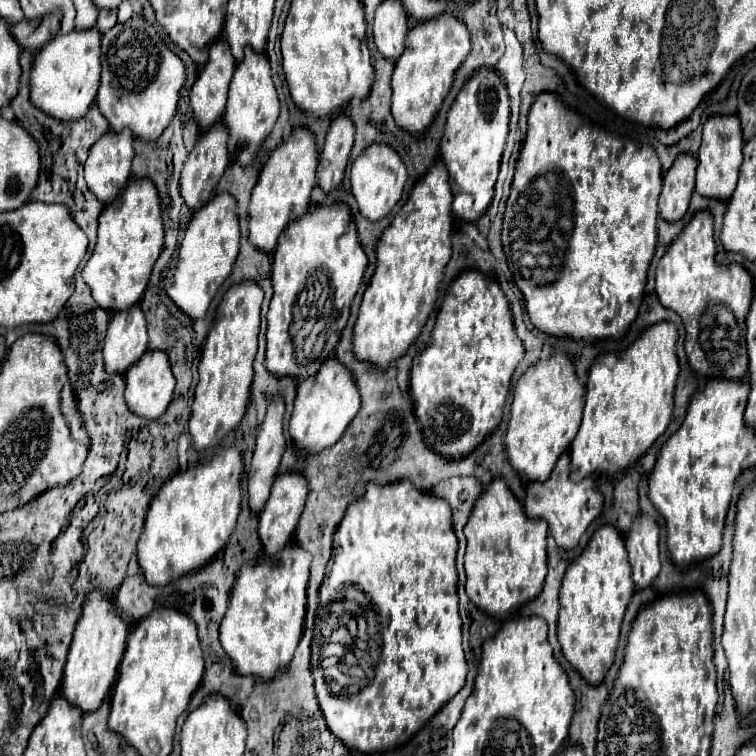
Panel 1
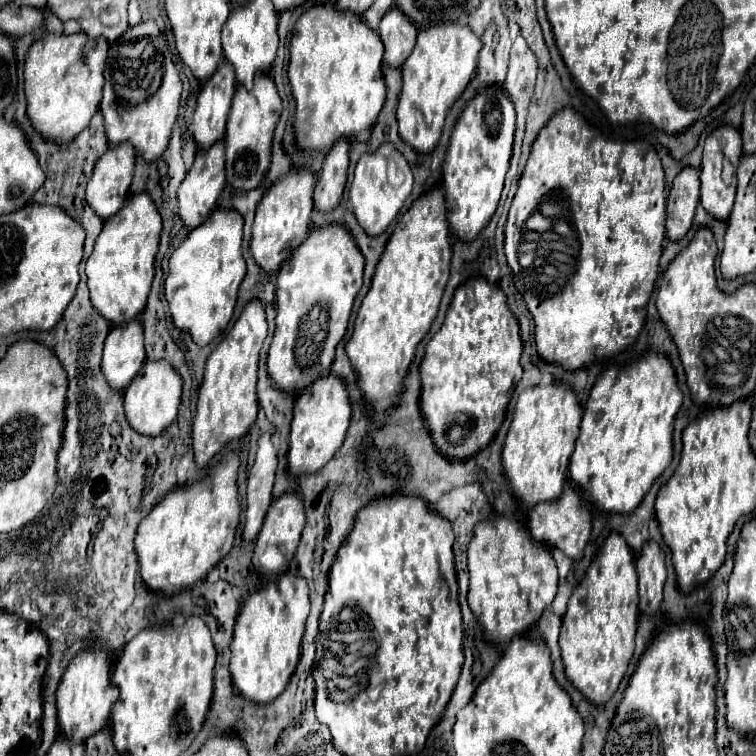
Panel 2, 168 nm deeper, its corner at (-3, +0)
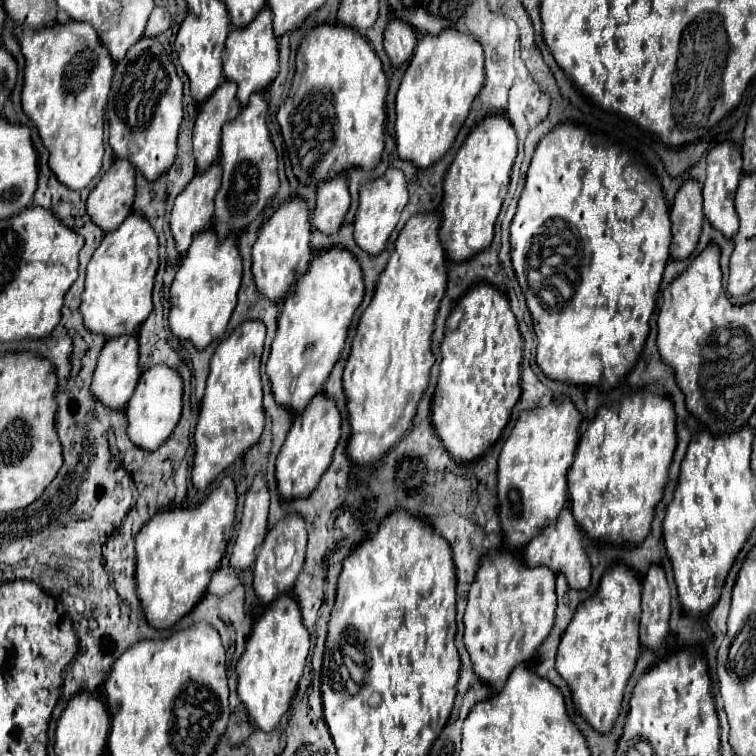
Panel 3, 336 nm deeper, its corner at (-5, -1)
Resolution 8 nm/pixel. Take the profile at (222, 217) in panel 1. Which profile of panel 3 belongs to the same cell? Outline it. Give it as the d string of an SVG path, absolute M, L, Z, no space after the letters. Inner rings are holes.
M213 229L205 231L205 235L197 235L171 285L169 327L173 335L191 341L199 351L203 351L213 339L221 337L237 305L239 283L241 255L237 241L229 239L229 243L217 243L217 239L213 239Z

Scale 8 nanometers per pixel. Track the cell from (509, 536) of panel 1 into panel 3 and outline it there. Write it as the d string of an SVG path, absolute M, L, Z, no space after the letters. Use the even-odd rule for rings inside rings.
M509 551L489 555L469 589L469 603L463 617L463 641L477 677L499 693L509 673L529 661L549 635L555 623L555 607L553 571L547 567L527 567Z

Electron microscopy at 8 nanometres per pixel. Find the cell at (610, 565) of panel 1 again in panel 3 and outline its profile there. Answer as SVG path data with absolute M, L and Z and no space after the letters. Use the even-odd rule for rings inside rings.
M617 565L607 569L607 573L599 583L597 593L577 607L573 621L569 623L567 631L561 637L561 645L557 651L557 673L567 681L577 711L581 711L587 723L591 723L599 733L609 733L621 713L623 691L635 669L635 661L641 653L641 647L637 647L639 617L641 617L641 581L625 565Z

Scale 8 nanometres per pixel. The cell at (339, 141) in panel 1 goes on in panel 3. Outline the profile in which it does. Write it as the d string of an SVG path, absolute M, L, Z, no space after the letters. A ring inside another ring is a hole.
M339 175L317 189L317 205L311 223L323 235L333 235L343 225L349 211L349 189L345 177Z

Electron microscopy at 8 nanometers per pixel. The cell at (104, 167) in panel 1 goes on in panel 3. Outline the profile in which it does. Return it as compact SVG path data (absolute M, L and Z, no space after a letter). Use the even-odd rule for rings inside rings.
M117 159L87 197L87 215L105 233L115 231L131 213L135 197L135 169Z

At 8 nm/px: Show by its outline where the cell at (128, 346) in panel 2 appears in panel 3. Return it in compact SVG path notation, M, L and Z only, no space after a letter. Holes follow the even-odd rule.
M121 335L121 337L115 337L115 339L109 339L99 355L99 363L97 363L97 369L95 369L95 375L93 375L93 381L91 381L91 395L101 401L105 407L113 409L113 411L123 411L127 407L127 401L131 399L133 391L135 391L135 385L141 377L141 369L139 369L139 343L135 337L129 337L129 335Z

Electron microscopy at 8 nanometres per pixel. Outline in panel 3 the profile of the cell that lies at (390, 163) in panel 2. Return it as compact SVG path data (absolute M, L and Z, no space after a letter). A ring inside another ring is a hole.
M389 169L383 177L365 183L359 193L359 209L355 213L355 241L369 255L379 255L385 249L389 235L393 233L403 207L407 205L407 181L399 169Z

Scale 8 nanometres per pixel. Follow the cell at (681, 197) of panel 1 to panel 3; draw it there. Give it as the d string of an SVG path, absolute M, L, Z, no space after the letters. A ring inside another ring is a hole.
M693 179L685 181L671 207L673 223L671 259L687 259L695 251L701 235L701 225L705 219L701 203L703 203L701 185Z

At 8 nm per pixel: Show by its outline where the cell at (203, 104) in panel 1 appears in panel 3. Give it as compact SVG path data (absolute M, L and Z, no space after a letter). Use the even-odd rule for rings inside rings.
M223 81L199 109L193 129L193 157L199 173L217 161L221 127L233 121L241 111L235 93L237 93L237 85Z

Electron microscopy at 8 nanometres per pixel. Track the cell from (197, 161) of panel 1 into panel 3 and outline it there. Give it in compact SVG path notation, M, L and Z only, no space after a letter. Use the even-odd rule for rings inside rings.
M217 161L217 163L213 163L213 167L209 167L209 171L195 175L191 179L191 183L177 195L177 199L173 203L169 227L171 227L173 239L175 239L175 247L181 255L187 253L187 249L189 249L189 245L197 233L209 229L209 211L213 211L213 195L217 193L219 185L221 185L221 165Z

